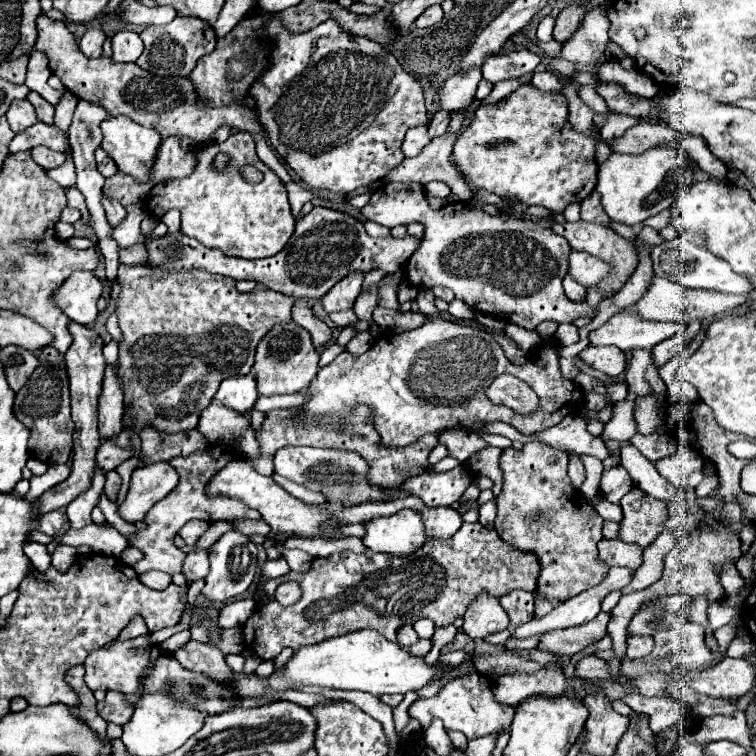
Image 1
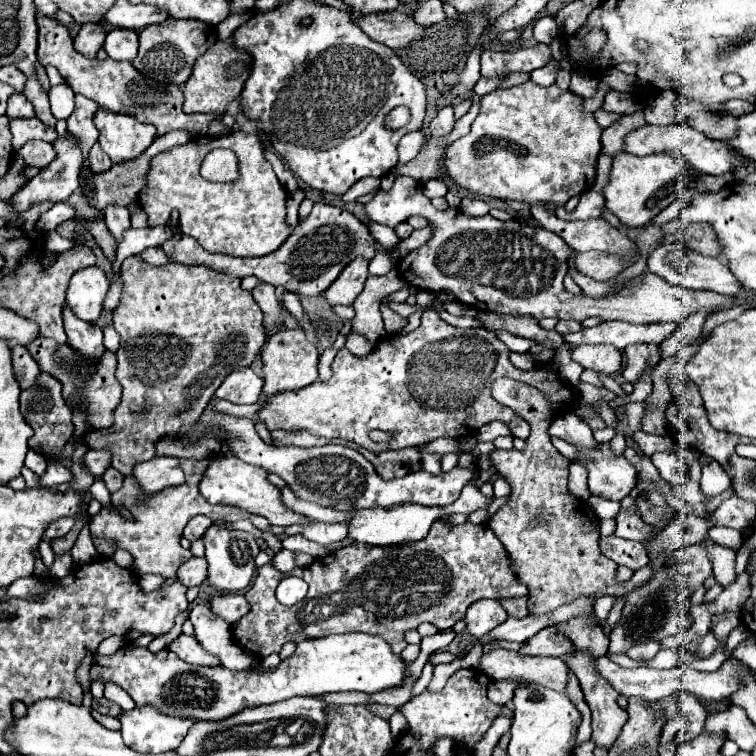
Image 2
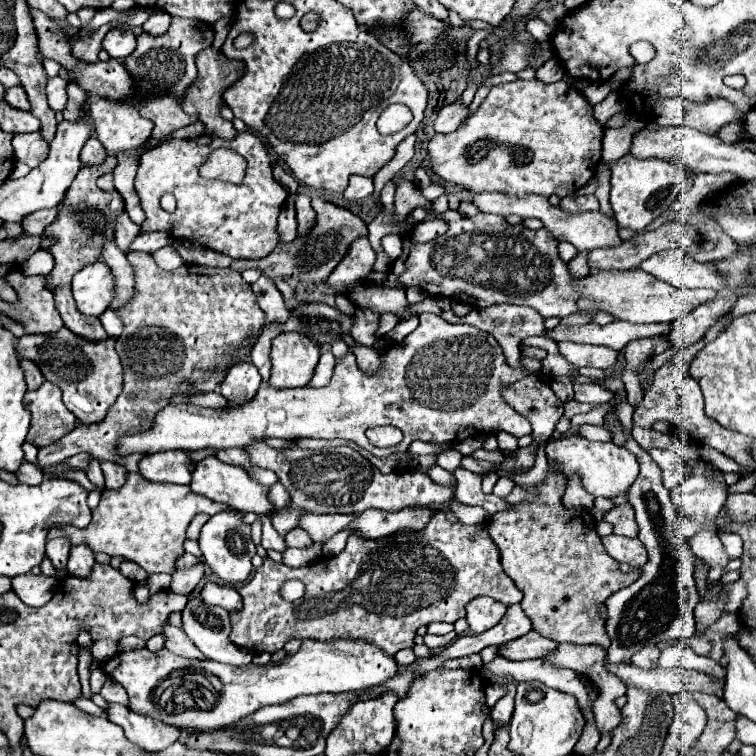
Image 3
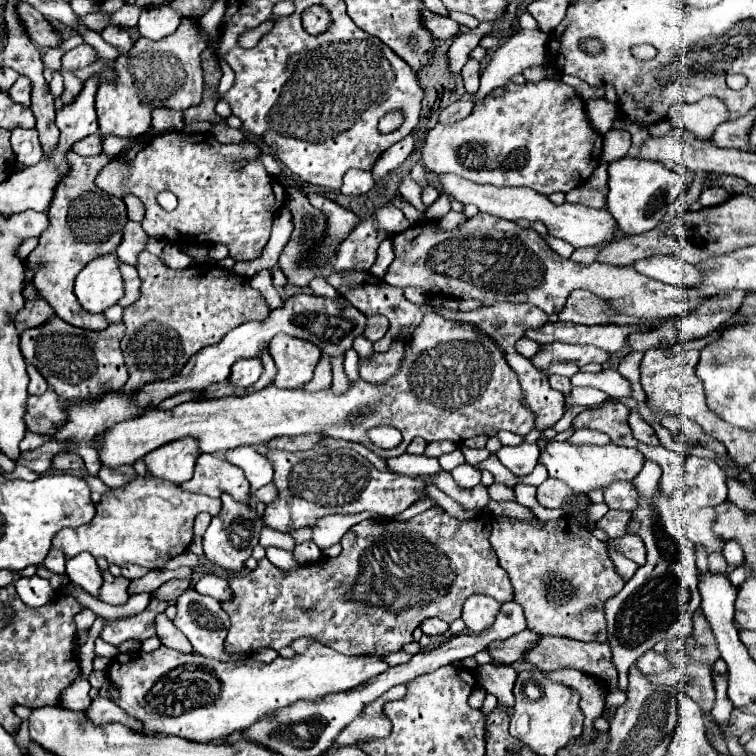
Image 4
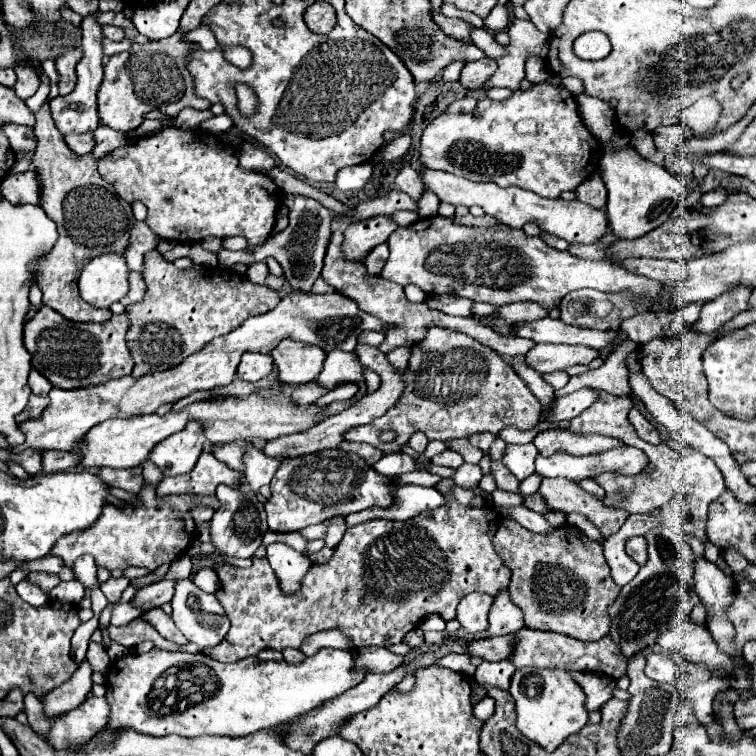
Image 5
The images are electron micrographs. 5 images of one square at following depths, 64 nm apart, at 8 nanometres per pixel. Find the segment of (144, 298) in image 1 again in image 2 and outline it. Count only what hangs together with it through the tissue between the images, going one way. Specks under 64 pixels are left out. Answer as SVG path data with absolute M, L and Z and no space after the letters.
M136 256L122 262L120 274L124 290L114 312L114 328L120 334L116 378L120 380L124 394L114 412L116 426L110 430L92 430L84 440L94 450L110 450L114 456L112 466L128 476L138 462L154 458L152 442L156 438L164 436L164 432L180 432L180 428L188 428L188 424L196 424L196 420L200 420L204 408L224 378L230 372L248 368L254 362L268 332L264 328L264 314L252 292L242 290L240 280L230 274L204 266L150 266L140 262Z

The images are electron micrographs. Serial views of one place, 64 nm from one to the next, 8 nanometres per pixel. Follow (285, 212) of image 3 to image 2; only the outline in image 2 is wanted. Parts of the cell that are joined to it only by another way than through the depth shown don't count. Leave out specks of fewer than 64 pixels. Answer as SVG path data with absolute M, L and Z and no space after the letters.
M298 188L296 192L290 192L288 194L288 224L292 226L292 228L296 228L296 224L298 224L298 208L300 208L300 204L302 204L302 200L304 200L306 196L304 196L304 192Z

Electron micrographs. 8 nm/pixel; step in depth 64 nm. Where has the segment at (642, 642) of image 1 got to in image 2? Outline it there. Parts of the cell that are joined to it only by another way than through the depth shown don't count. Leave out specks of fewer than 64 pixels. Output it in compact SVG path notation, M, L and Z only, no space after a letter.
M648 640L644 644L636 644L632 646L626 654L632 658L632 660L650 660L654 658L654 654L660 650L660 644L654 642L654 640Z

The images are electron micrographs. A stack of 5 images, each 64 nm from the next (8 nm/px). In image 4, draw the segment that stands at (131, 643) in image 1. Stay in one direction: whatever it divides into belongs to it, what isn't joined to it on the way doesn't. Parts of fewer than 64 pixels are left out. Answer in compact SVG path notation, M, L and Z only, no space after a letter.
M312 642L302 654L296 654L288 660L276 658L270 664L256 662L252 658L248 658L246 662L216 662L216 660L208 660L206 656L200 656L198 652L180 654L166 646L160 646L158 650L150 654L146 652L118 654L112 658L106 672L120 690L120 698L116 700L116 704L124 708L130 716L138 718L146 730L164 732L172 736L194 736L194 742L208 742L214 738L236 736L238 732L252 726L258 718L266 716L268 712L290 706L298 702L300 698L312 700L312 698L322 698L330 692L346 692L386 670L388 670L388 664L378 656L372 656L372 654L346 656L332 650L330 646Z

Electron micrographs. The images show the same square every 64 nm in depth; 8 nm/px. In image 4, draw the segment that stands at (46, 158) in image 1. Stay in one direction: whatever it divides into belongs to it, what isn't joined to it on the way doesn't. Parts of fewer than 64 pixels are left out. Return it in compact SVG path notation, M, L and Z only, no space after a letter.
M14 128L12 130L12 150L16 154L16 160L24 166L34 166L42 160L44 152L38 142L38 132L26 130L26 128Z

